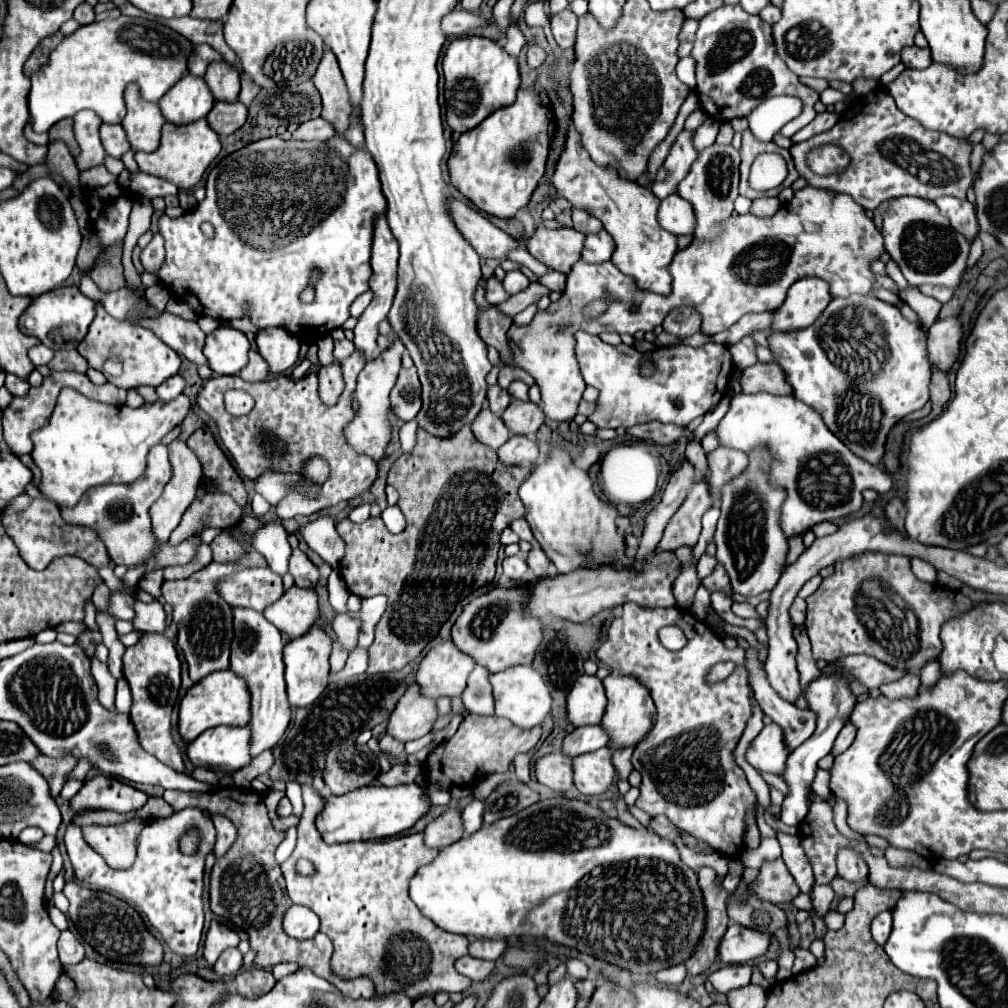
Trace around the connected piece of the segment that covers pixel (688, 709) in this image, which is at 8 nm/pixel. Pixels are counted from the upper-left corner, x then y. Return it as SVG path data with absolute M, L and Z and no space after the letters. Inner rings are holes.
M633 602L623 606L623 614L615 618L607 630L607 638L595 650L599 662L611 668L619 676L633 676L637 678L649 692L657 706L657 718L649 734L635 746L631 764L637 772L641 772L641 794L637 798L637 808L649 812L651 816L665 814L671 822L679 822L677 826L695 838L709 842L717 852L727 856L737 856L743 850L743 834L747 832L747 812L753 810L757 816L757 798L751 790L743 770L737 766L733 758L733 750L745 730L745 724L751 716L751 702L749 702L749 684L747 684L747 670L743 670L745 652L741 648L727 650L717 636L717 632L705 622L695 618L689 610L681 610L677 606L671 608L655 608L645 610ZM663 626L679 626L687 636L687 646L671 652L663 648L657 638L657 632ZM721 660L735 662L733 674L709 686L705 676L709 668Z

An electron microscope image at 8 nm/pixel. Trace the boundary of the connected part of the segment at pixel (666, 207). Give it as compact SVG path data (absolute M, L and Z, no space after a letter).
M669 194L665 200L661 200L657 220L661 228L675 236L695 232L695 214L689 202L685 198L679 198L677 194Z

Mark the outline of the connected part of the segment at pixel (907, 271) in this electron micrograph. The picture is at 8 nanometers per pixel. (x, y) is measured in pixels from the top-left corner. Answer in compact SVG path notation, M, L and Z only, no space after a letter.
M891 198L891 202L881 202L879 210L873 214L873 222L885 238L885 248L889 256L899 264L901 272L909 284L933 284L957 288L965 272L965 260L969 254L967 240L951 228L947 218L943 218L933 202L921 198Z

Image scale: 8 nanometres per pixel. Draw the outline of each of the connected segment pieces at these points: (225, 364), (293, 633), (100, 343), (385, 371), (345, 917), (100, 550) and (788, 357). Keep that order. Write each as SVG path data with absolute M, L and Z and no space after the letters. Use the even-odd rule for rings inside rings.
M219 326L211 334L207 334L203 354L217 374L239 374L239 370L247 364L249 340L243 332L227 326Z
M293 586L283 594L281 600L269 606L263 616L291 640L299 638L313 626L319 616L317 592L311 588Z
M97 306L97 316L89 326L89 334L79 344L79 354L93 366L95 370L103 372L109 382L117 384L119 388L135 388L135 386L159 386L167 378L175 376L181 366L181 358L175 350L163 344L151 330L115 320L105 312L103 306Z
M395 340L387 350L383 350L375 362L369 362L359 378L357 378L357 400L359 400L359 412L355 416L355 420L345 428L347 432L347 442L361 454L367 454L371 456L373 460L381 460L383 452L385 452L385 446L389 444L391 440L391 424L389 424L389 418L387 418L387 412L389 412L389 392L391 388L395 386L395 380L397 380L397 374L401 370L401 352L403 352L403 344L401 340Z
M303 786L303 800L305 812L301 822L297 824L297 846L293 854L281 864L281 872L287 882L287 896L291 898L291 902L311 908L321 920L321 932L325 932L333 940L335 950L331 956L331 972L343 980L369 976L375 982L377 994L403 990L413 1000L425 994L433 996L435 992L465 992L471 986L471 980L467 980L467 976L461 976L453 964L459 956L467 954L467 938L435 926L419 912L419 908L409 898L409 880L423 864L431 862L439 854L439 850L431 850L423 844L423 832L399 836L387 842L369 840L329 846L323 842L315 828L315 814L319 814L319 810L323 808L323 798L311 786ZM299 858L311 860L317 868L317 874L311 878L299 876L295 872L295 860Z
M27 494L15 496L7 508L1 510L1 524L19 548L21 558L33 568L43 570L57 556L77 556L95 566L97 570L109 564L107 548L95 530L87 526L71 526L61 518L59 506L45 498L29 498Z
M849 296L835 298L819 320L803 330L795 332L773 332L769 336L769 348L775 354L775 362L783 366L787 382L793 386L793 396L807 406L815 408L827 428L859 458L881 464L885 454L885 440L889 430L907 414L921 410L929 400L929 380L931 366L927 362L925 348L927 334L921 326L903 318L897 306L887 304L875 296Z

